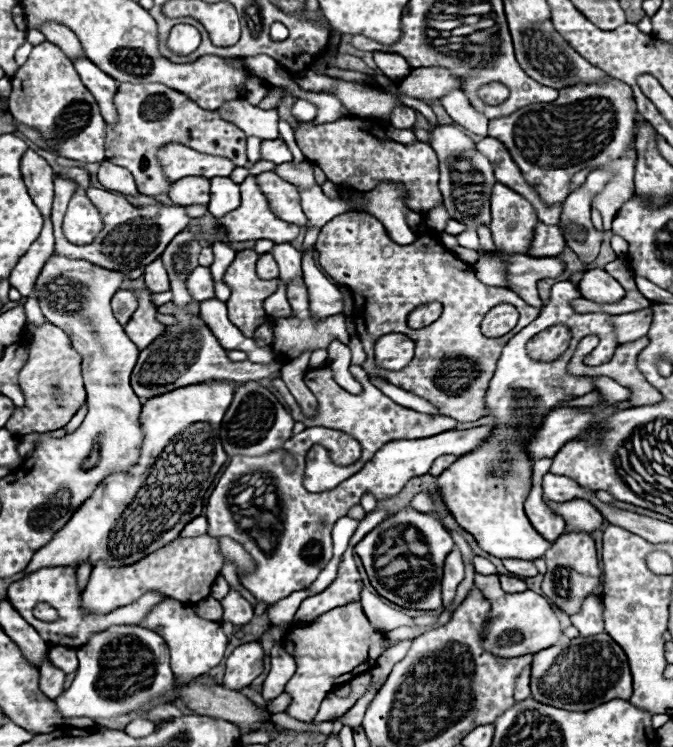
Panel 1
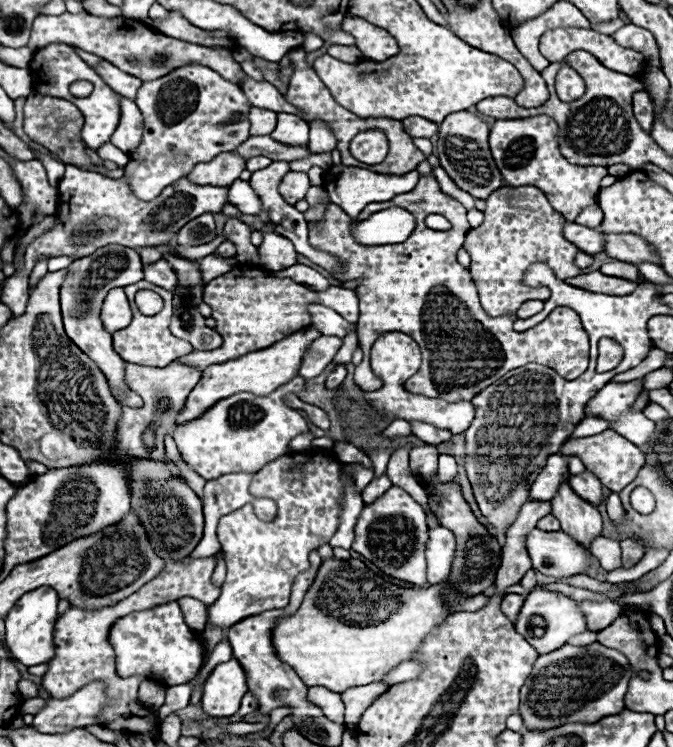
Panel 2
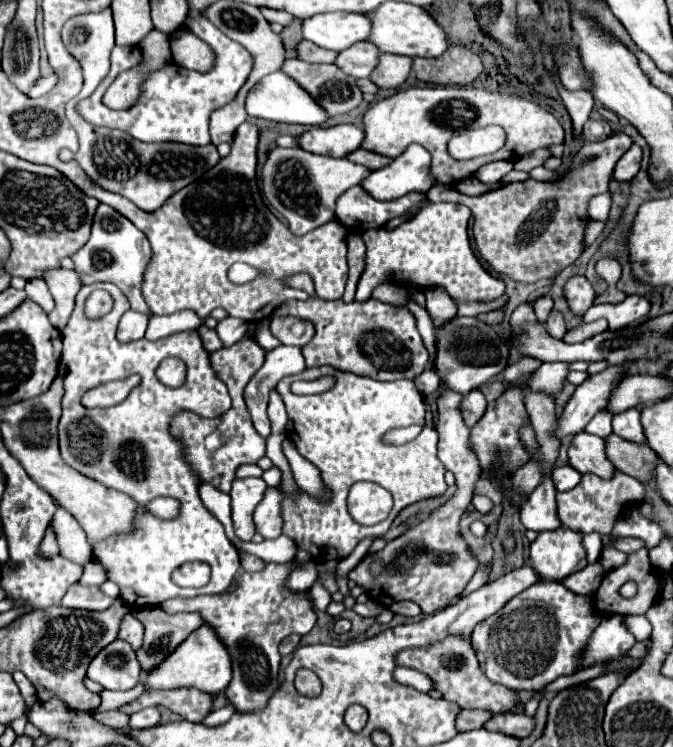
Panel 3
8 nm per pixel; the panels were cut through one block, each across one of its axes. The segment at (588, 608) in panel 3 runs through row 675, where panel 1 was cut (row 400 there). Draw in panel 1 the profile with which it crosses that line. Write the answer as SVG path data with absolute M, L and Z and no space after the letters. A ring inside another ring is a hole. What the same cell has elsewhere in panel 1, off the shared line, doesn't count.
M558 282L552 286L550 290L550 298L548 302L540 308L540 316L528 324L526 328L522 328L502 350L502 356L498 360L498 368L490 380L490 388L486 390L486 410L488 414L486 416L494 416L494 422L492 422L492 432L488 434L488 438L478 446L474 448L472 452L460 456L452 468L444 470L442 476L438 478L438 488L440 488L440 496L442 500L446 502L448 510L452 512L452 516L456 518L456 522L468 530L476 542L480 544L482 550L486 550L488 554L496 556L496 558L518 558L518 560L538 560L544 556L544 552L552 546L548 540L544 540L530 524L530 520L526 518L524 514L524 500L528 496L528 492L532 490L532 458L528 454L528 440L534 436L536 430L528 430L528 428L536 428L542 424L544 416L548 412L552 412L560 402L566 402L566 400L572 400L576 396L584 396L588 392L592 392L596 388L596 382L592 378L580 378L580 376L572 376L566 372L566 366L568 366L568 360L574 356L576 348L578 348L578 342L588 336L588 334L596 334L600 339L598 346L588 354L584 363L589 366L598 366L608 362L618 346L618 340L616 340L616 330L614 330L614 324L612 324L612 314L606 314L606 312L588 312L588 314L578 314L574 308L572 308L572 302L582 298L576 284L572 282ZM552 324L566 324L570 330L572 330L572 342L570 342L570 348L568 352L554 360L554 362L534 362L528 358L526 354L526 342L536 336L538 332L542 332L544 328L552 326Z

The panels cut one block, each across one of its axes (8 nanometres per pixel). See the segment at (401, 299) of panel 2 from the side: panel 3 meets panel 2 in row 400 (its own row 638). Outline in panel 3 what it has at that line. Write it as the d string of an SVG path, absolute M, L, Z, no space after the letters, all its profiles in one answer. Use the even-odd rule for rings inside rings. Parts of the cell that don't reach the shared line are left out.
M450 636L444 642L438 642L420 650L404 650L400 652L400 658L396 658L396 662L398 666L408 666L408 668L428 674L436 682L436 690L440 690L446 700L452 700L460 704L462 708L480 708L480 710L492 710L494 714L498 714L498 712L512 710L512 706L520 702L516 692L508 690L502 684L488 680L482 674L476 654L470 646L470 640Z

